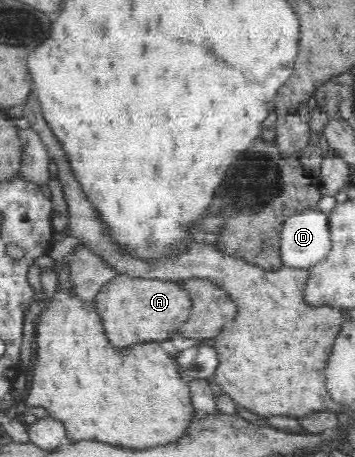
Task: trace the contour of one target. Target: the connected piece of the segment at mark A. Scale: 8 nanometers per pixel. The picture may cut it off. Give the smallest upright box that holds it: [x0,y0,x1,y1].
[92,274,191,350]

